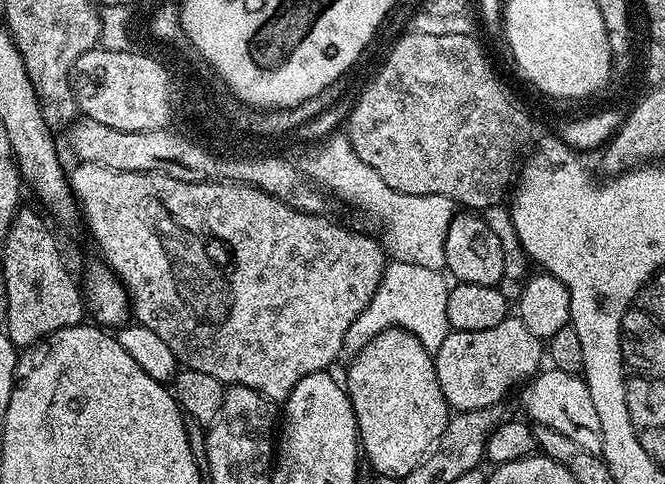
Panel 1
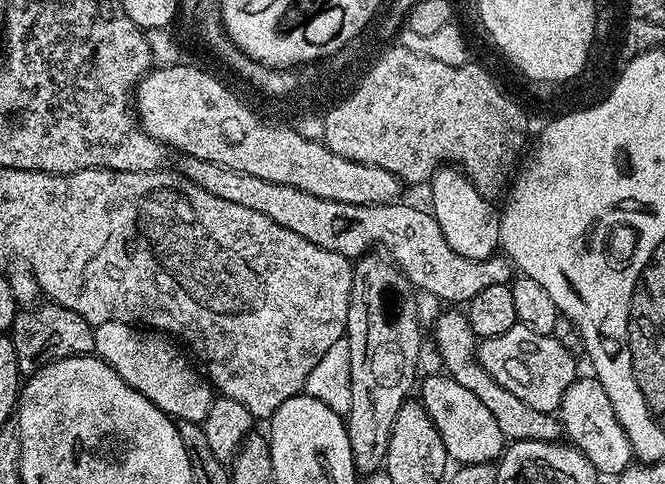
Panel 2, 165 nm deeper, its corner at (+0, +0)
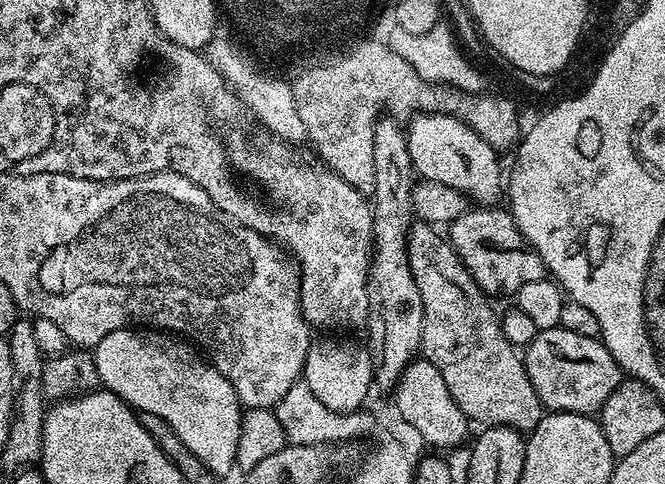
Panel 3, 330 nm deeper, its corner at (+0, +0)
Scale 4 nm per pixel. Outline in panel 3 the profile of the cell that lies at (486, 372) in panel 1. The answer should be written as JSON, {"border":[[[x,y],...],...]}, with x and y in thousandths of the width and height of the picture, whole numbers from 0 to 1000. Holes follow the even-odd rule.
{"border":[[[845,676],[814,678],[806,694],[786,721],[785,742],[791,773],[808,808],[820,845],[832,851],[875,851],[880,855],[901,853],[902,843],[923,814],[923,806],[934,789],[935,771],[923,748],[917,723],[901,698],[881,698],[881,690],[862,690]]]}

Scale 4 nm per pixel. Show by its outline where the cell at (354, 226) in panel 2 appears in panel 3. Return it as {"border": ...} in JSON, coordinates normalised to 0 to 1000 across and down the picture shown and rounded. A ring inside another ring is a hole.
{"border":[[[716,426],[701,436],[677,465],[671,488],[681,517],[696,537],[711,583],[735,616],[744,612],[774,614],[791,583],[820,576],[821,556],[815,533],[800,514],[794,494],[779,475],[768,436],[753,426]]]}

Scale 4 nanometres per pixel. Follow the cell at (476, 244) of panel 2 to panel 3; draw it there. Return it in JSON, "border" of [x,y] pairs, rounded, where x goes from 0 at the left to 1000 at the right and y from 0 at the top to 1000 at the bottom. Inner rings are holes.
{"border":[[[654,227],[626,236],[612,250],[611,271],[617,326],[621,349],[636,370],[665,376],[695,403],[705,415],[722,426],[740,426],[755,405],[755,364],[752,372],[752,331],[747,308],[735,302],[717,273],[707,269],[701,252],[687,240],[675,240],[672,231]]]}

